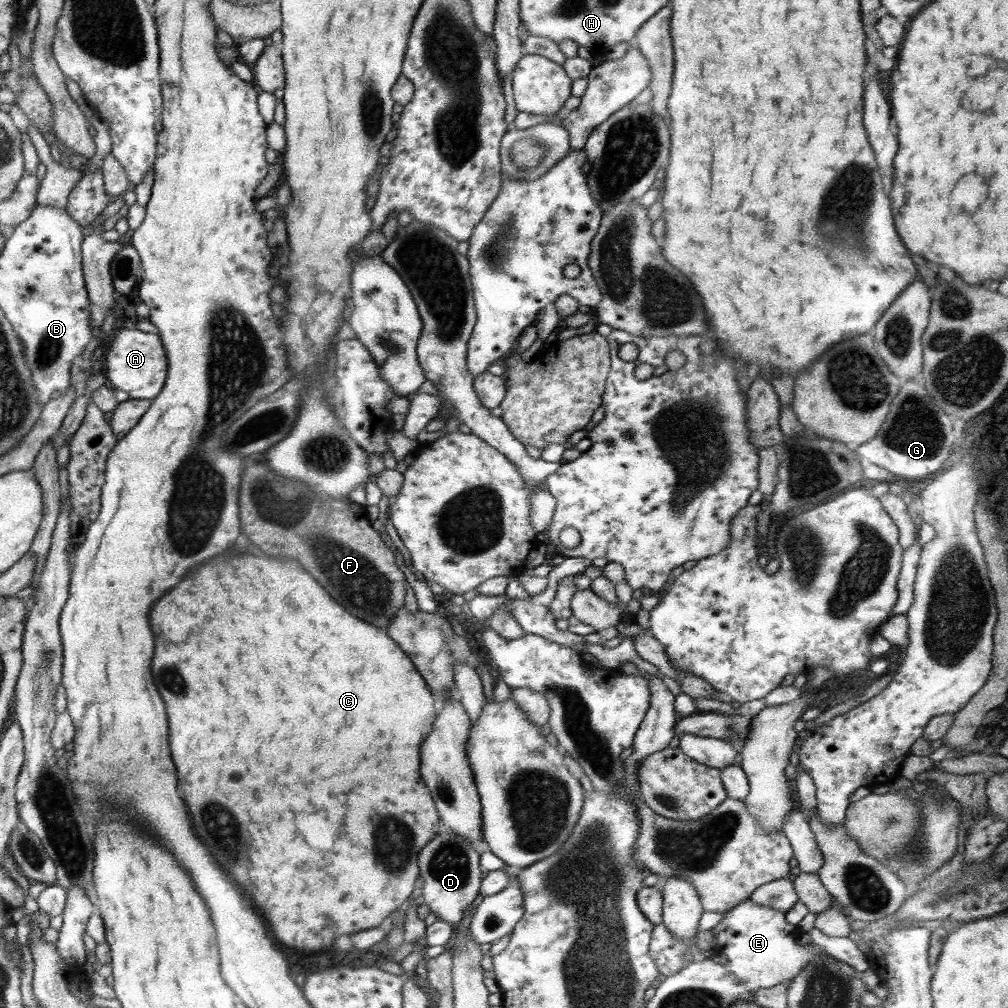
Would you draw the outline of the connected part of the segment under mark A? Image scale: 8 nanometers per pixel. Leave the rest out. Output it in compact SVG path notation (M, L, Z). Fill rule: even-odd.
M122 328L110 350L106 352L103 360L102 371L108 378L108 385L112 389L119 389L127 392L130 397L140 400L151 401L158 397L166 383L167 356L163 348L160 336L151 334L150 332L142 332L140 330L128 330Z

